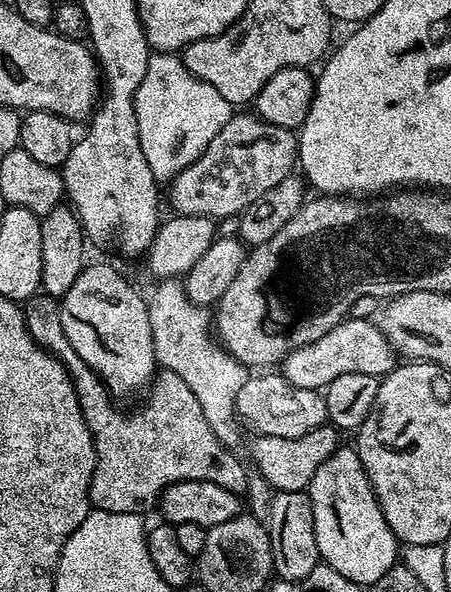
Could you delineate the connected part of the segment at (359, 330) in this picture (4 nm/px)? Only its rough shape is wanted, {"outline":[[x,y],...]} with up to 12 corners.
{"outline":[[343,319],[288,354],[280,373],[322,391],[339,375],[381,378],[394,348],[373,320]]}

